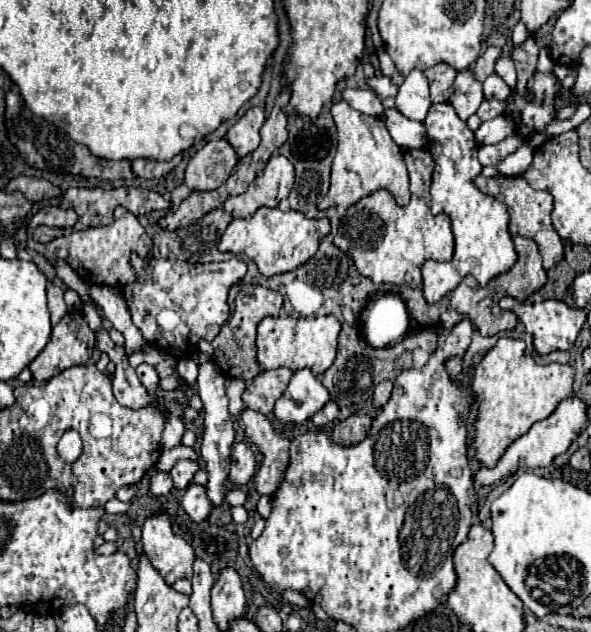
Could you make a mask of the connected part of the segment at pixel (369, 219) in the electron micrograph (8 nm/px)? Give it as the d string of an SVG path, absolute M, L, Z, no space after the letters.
M406 151L404 159L410 173L412 199L406 207L398 207L388 191L378 189L372 195L360 199L348 207L344 221L340 223L342 235L348 241L348 255L352 257L358 273L374 283L392 283L404 287L420 287L420 267L428 259L450 261L454 255L454 237L448 215L430 213L430 181L434 171L434 159L430 151Z

